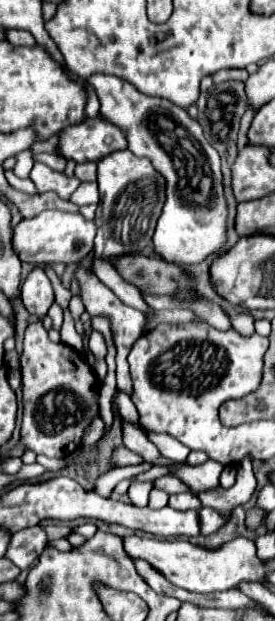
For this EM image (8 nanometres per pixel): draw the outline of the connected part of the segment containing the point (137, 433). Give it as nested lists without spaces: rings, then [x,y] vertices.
[[[123,420],[123,426],[121,426],[121,438],[123,438],[123,444],[137,452],[139,456],[143,456],[145,462],[155,462],[157,466],[171,466],[173,462],[165,460],[159,456],[159,450],[149,442],[149,438],[145,436],[145,432],[137,426],[137,424],[131,424],[129,420]]]

